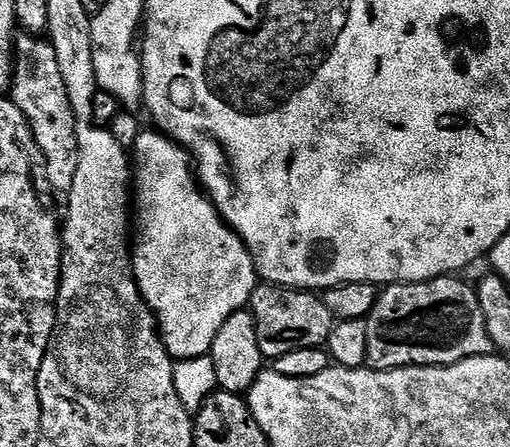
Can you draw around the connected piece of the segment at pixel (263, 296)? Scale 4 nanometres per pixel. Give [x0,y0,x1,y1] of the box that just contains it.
[248,286,336,360]

